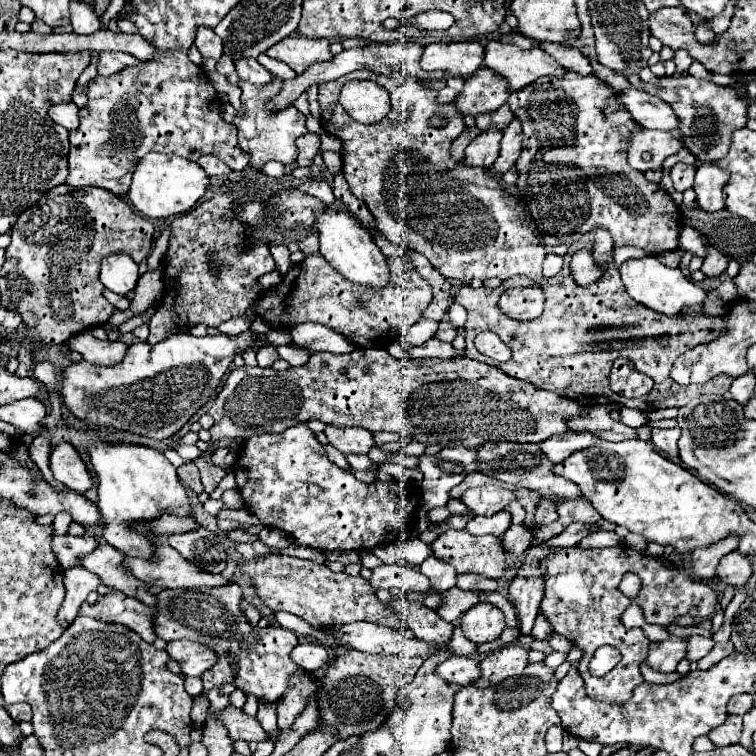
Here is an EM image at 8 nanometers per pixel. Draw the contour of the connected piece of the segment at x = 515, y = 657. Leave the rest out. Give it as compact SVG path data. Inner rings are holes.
M507 645L497 651L491 651L481 663L481 677L473 681L477 687L487 687L487 685L497 685L499 681L523 673L527 667L527 649L523 645Z

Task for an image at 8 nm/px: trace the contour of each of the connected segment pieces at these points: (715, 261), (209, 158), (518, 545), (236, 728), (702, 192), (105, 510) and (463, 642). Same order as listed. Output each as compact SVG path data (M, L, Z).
M705 241L705 249L707 249L707 255L703 259L703 267L701 271L707 275L707 277L715 277L715 275L721 275L727 267L727 261L729 257L725 257L723 253L719 253L717 249L713 249L707 241Z
M203 155L203 157L199 157L197 163L203 167L203 171L205 171L207 175L223 175L223 173L229 173L229 171L231 171L231 169L229 169L219 157L215 157L215 155Z
M511 525L505 531L505 535L501 537L501 545L503 545L507 557L513 561L531 545L531 539L533 539L533 535L525 525Z
M229 705L227 709L221 709L217 713L217 717L227 727L231 739L243 739L247 743L249 741L265 741L265 739L269 739L257 719L247 717L241 709L237 709L233 705Z
M701 163L697 167L697 175L695 175L695 193L697 193L697 203L701 209L713 213L725 207L723 203L723 185L727 183L729 173L715 167L713 163Z
M99 437L89 445L89 459L99 483L97 505L105 519L103 539L115 549L123 551L125 555L151 559L153 539L147 535L139 535L137 531L131 531L129 523L155 519L159 517L159 513L191 515L189 499L185 487L181 485L175 473L175 467L159 449L151 449L139 443L107 443Z
M455 625L455 629L453 629L453 635L451 635L451 639L447 641L447 649L453 653L453 655L473 655L473 653L477 653L477 649L479 649L479 645L475 645L475 643L471 643L463 633L461 633L461 629Z

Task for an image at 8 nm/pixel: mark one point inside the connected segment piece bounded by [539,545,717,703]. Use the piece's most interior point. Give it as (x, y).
(581, 601)

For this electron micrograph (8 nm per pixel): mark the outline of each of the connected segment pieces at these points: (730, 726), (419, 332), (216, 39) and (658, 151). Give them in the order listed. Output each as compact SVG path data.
M729 715L723 725L719 725L719 727L715 727L715 729L709 731L709 739L711 739L717 747L725 747L725 745L739 743L741 727L743 727L741 717L739 717L739 715Z
M421 319L421 321L417 321L417 323L415 323L415 325L413 325L405 335L403 335L403 339L405 339L407 343L411 343L411 345L419 345L419 343L431 339L431 337L435 335L437 327L439 327L437 321Z
M199 27L197 29L197 37L195 37L195 45L197 49L201 51L201 55L207 59L207 57L213 57L213 59L219 59L223 55L223 41L221 37L209 29L209 27Z
M643 129L631 137L631 145L627 149L629 165L637 171L659 169L669 155L675 155L681 149L683 143L679 141L677 133L659 133Z

